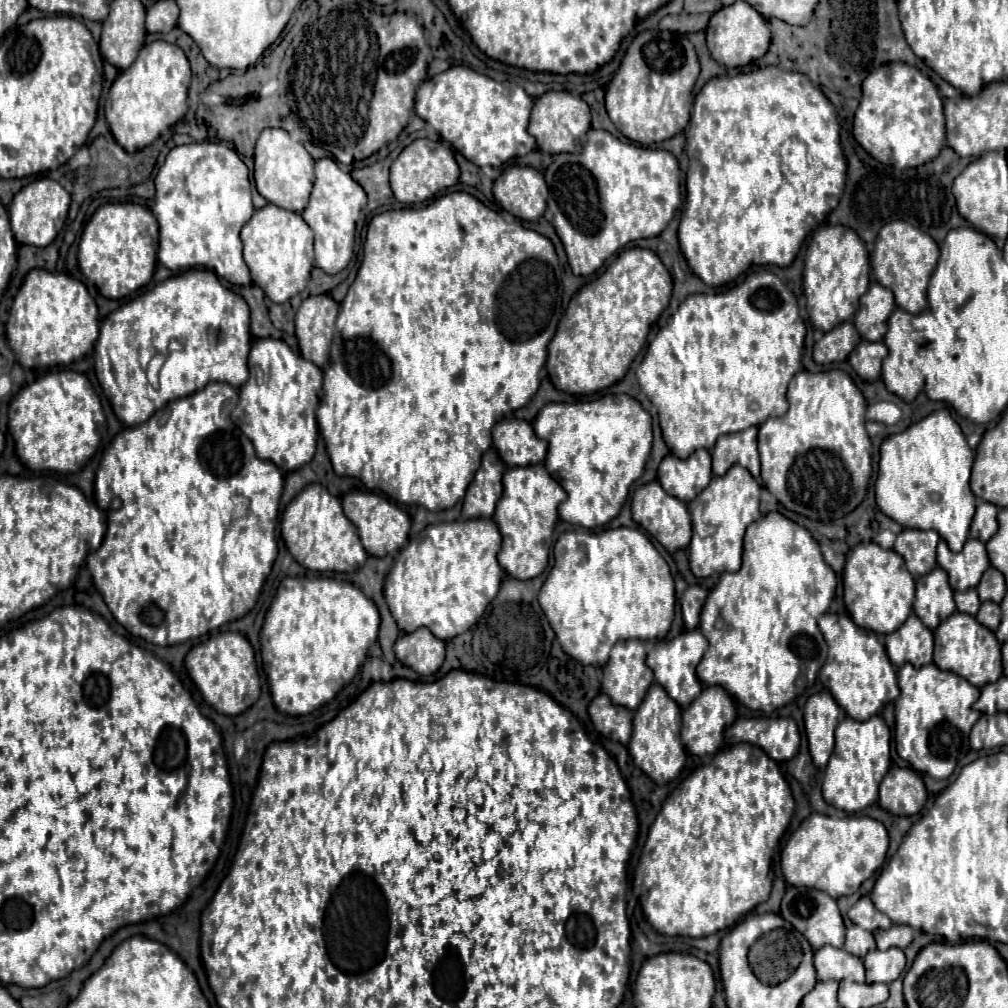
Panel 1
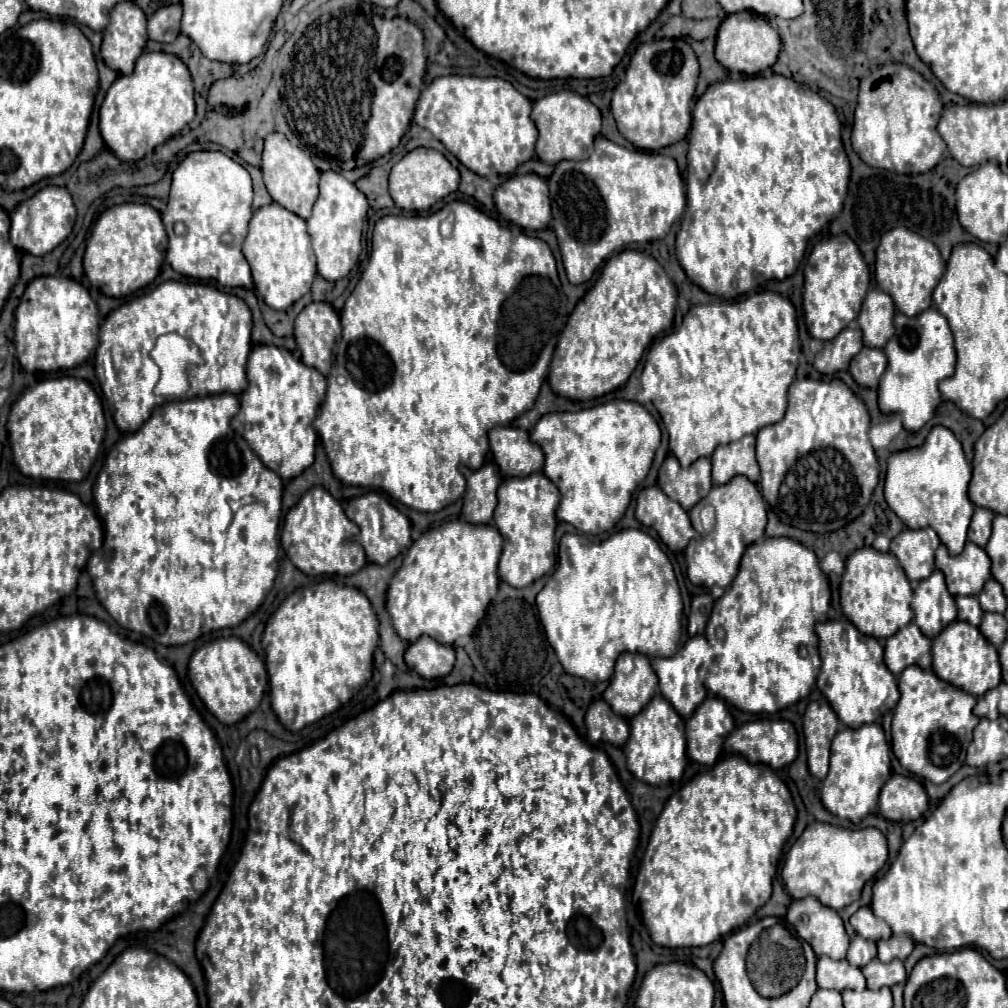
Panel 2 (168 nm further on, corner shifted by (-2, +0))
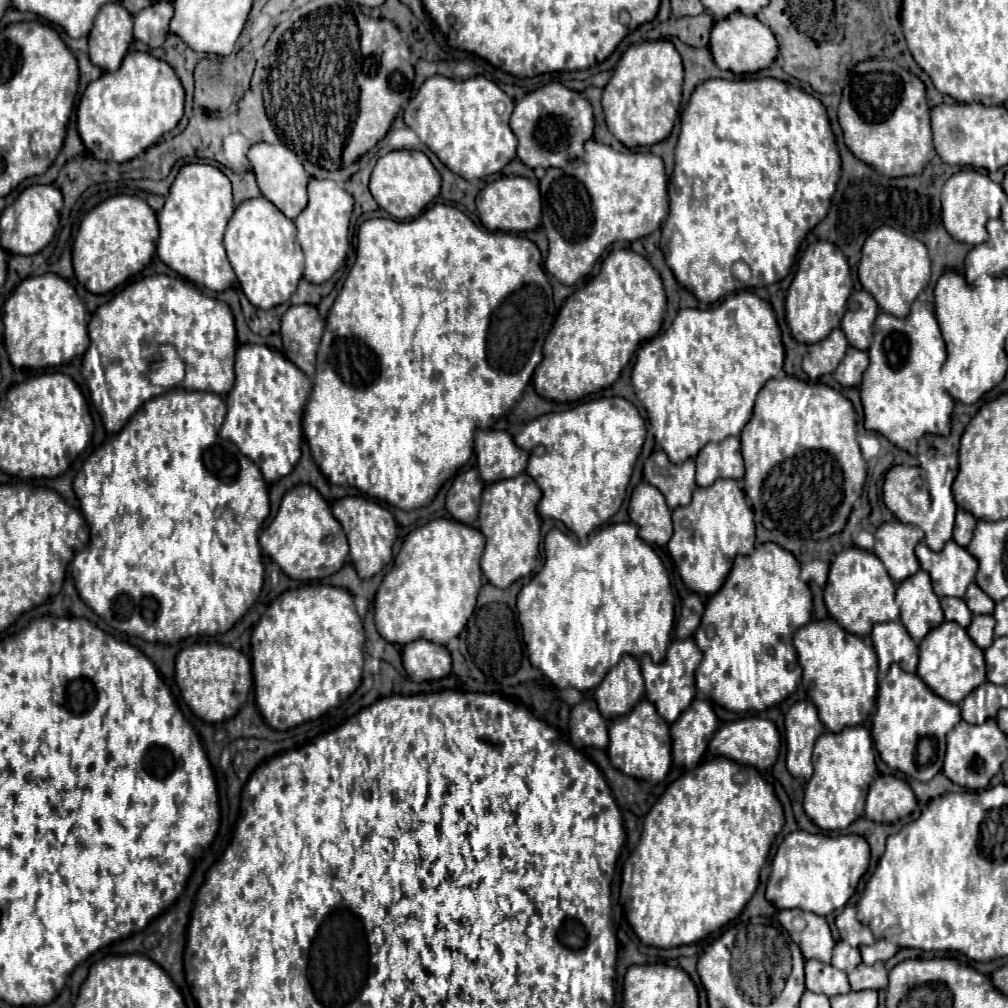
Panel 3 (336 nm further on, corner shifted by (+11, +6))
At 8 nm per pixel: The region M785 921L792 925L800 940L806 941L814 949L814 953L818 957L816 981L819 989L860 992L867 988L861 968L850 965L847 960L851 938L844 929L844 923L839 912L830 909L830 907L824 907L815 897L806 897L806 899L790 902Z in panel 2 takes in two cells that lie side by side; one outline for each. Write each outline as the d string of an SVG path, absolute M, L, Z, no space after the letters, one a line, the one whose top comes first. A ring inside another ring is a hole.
M806 897L806 899L790 902L785 921L792 925L800 940L804 940L812 946L816 957L826 956L836 961L847 960L851 938L844 929L839 912L830 909L830 907L824 907L815 897Z
M831 957L818 958L816 981L819 989L864 991L866 980L861 968L849 964L848 960L836 961Z

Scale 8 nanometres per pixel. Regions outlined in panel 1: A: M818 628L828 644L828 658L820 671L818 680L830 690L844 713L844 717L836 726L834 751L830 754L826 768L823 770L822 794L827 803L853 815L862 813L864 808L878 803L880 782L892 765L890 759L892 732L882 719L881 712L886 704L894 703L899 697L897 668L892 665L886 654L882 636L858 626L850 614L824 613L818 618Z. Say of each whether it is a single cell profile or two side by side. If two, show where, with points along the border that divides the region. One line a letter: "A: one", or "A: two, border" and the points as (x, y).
A: two, border (880, 714), (873, 714), (865, 720), (858, 720), (855, 717), (844, 715)

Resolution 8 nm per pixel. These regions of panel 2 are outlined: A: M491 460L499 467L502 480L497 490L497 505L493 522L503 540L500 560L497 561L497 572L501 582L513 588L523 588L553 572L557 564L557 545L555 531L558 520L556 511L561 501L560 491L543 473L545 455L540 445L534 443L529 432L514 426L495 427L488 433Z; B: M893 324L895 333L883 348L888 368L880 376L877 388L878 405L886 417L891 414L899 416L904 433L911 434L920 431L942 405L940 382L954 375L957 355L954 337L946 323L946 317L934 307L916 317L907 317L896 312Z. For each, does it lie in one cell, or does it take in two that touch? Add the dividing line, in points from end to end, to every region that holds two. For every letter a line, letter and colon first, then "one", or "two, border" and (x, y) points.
A: two, border (542, 472), (522, 476), (502, 478)
B: one

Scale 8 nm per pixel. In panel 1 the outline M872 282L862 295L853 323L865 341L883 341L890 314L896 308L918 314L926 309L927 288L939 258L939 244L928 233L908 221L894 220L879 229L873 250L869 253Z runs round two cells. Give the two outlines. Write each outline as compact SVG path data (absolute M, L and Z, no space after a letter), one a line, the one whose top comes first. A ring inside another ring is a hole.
M894 220L879 229L873 250L869 253L872 280L890 289L897 308L918 314L926 309L927 288L939 258L939 244L928 233L914 227L908 221Z
M875 281L862 295L853 323L865 341L883 341L888 330L890 314L897 308L894 294Z

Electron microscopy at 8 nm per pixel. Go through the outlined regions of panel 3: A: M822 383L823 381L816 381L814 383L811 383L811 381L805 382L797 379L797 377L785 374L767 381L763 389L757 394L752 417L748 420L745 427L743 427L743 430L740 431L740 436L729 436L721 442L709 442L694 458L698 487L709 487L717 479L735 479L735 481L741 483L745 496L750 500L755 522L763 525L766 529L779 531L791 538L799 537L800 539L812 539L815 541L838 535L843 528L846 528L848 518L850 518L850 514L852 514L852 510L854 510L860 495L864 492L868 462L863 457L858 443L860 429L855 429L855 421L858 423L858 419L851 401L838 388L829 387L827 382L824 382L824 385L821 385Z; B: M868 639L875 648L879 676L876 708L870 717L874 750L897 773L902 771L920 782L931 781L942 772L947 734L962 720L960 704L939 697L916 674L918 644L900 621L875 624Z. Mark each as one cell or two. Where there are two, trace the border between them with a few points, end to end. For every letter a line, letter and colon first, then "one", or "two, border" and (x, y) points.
A: two, border (739, 437), (744, 469), (741, 482)
B: two, border (915, 673), (908, 672), (894, 662), (884, 676), (879, 679)

